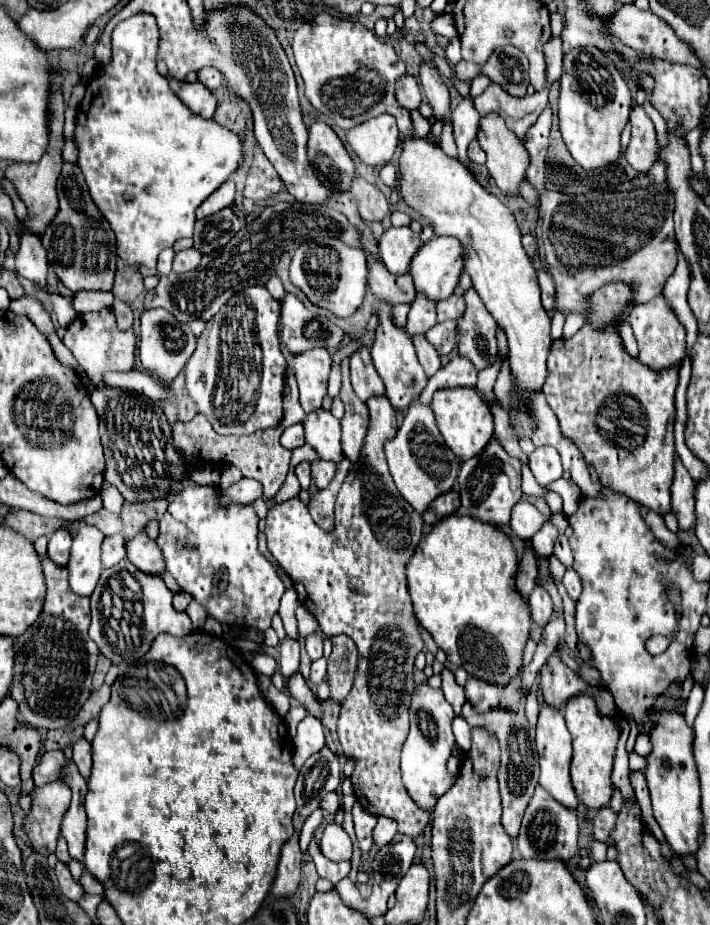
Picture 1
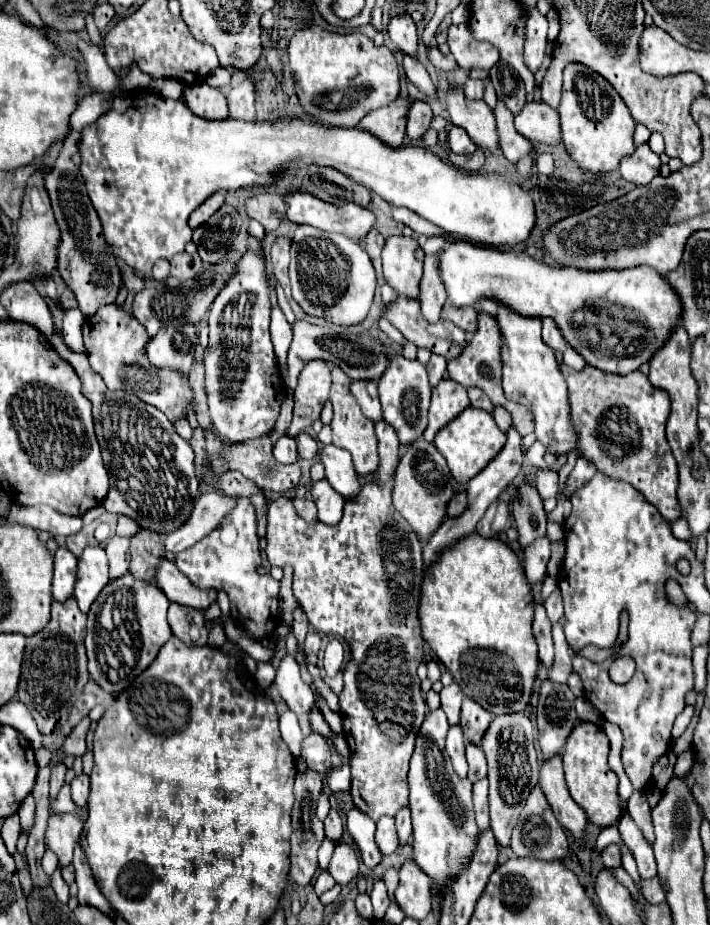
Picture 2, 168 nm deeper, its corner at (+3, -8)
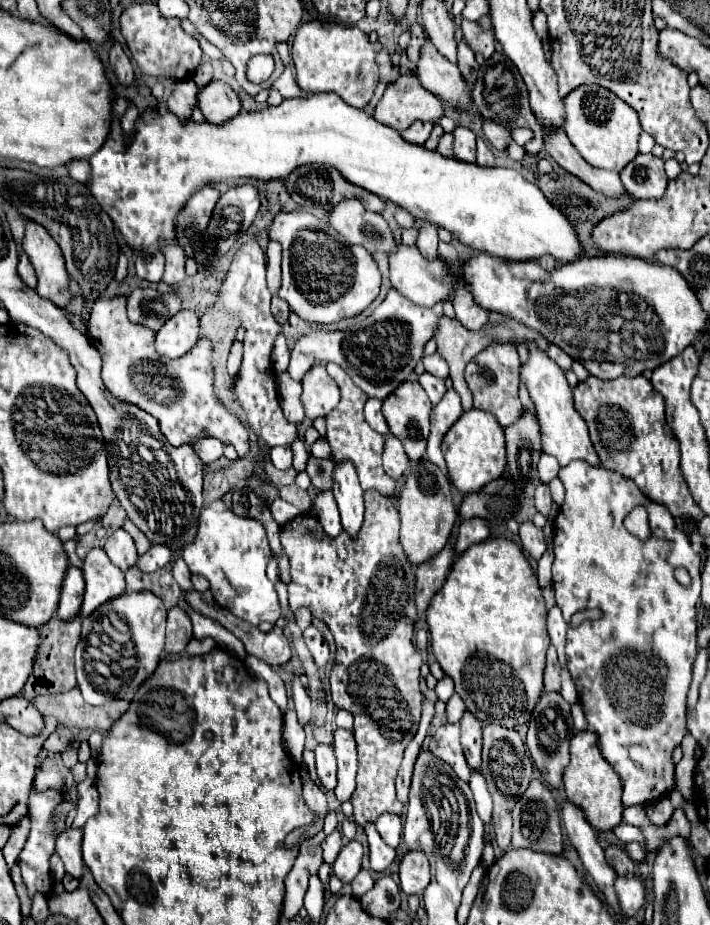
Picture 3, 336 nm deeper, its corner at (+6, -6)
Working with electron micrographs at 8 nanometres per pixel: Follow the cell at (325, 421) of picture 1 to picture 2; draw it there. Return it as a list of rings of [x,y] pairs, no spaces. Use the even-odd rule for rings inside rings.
[[[325,445],[321,449],[321,463],[325,465],[325,475],[327,481],[333,485],[333,489],[345,501],[355,501],[361,491],[361,481],[359,475],[355,473],[349,451],[341,451],[339,447]]]

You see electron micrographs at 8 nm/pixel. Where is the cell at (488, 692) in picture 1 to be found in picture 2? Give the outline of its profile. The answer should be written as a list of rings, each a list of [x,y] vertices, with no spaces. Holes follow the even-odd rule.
[[[465,697],[463,709],[461,709],[461,729],[463,729],[465,739],[473,745],[479,745],[481,737],[485,735],[493,717],[495,715],[489,715],[489,711],[485,711],[483,707],[477,707],[477,703],[473,703],[473,699]]]

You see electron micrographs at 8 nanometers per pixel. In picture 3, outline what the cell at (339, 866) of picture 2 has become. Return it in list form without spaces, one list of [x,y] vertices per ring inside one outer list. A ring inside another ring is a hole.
[[[350,841],[348,845],[344,845],[332,865],[334,875],[342,881],[342,883],[352,883],[352,879],[358,875],[360,871],[360,861],[362,861],[362,843],[358,841]]]

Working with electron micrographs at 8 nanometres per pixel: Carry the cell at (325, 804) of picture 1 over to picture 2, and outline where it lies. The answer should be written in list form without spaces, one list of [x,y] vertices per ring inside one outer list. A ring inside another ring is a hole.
[[[333,807],[325,819],[325,837],[337,843],[343,837],[343,821],[339,817],[339,811]]]

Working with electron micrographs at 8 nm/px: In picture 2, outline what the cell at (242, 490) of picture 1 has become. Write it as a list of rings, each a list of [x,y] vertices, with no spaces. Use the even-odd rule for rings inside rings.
[[[203,493],[195,509],[189,517],[189,523],[179,527],[175,533],[163,537],[163,553],[177,555],[189,547],[193,547],[197,541],[201,541],[217,523],[221,523],[223,515],[233,507],[235,497],[227,497],[221,493]]]

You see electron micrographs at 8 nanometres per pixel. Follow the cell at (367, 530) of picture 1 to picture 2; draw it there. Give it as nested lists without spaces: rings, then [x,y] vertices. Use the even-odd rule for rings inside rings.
[[[381,421],[375,425],[375,433],[379,439],[379,469],[377,469],[377,483],[365,483],[361,489],[361,495],[357,497],[355,503],[345,503],[345,513],[343,519],[335,526],[328,526],[320,521],[309,525],[303,523],[303,519],[299,517],[291,499],[289,497],[279,497],[269,505],[269,523],[267,523],[267,559],[273,567],[285,567],[291,565],[295,569],[295,577],[293,577],[293,593],[297,597],[297,603],[305,609],[309,623],[315,627],[315,631],[323,633],[337,633],[343,635],[343,639],[347,641],[349,649],[351,649],[351,661],[347,665],[347,669],[343,671],[343,691],[339,695],[339,703],[341,703],[341,715],[343,715],[343,727],[345,727],[345,739],[349,743],[351,749],[351,797],[357,809],[361,809],[363,813],[367,813],[373,821],[379,821],[383,815],[397,815],[397,811],[407,803],[407,769],[409,769],[409,759],[413,753],[413,745],[417,739],[417,733],[427,717],[427,705],[425,699],[421,695],[421,687],[419,687],[419,677],[417,677],[417,667],[423,661],[423,635],[421,635],[421,625],[419,625],[419,597],[421,597],[421,583],[423,583],[423,559],[421,559],[421,543],[417,539],[417,535],[413,535],[413,529],[405,523],[405,519],[401,519],[401,515],[397,515],[397,509],[391,503],[391,489],[393,489],[393,475],[395,475],[395,467],[399,463],[399,439],[397,433],[393,431],[393,427],[389,427],[389,423]]]

